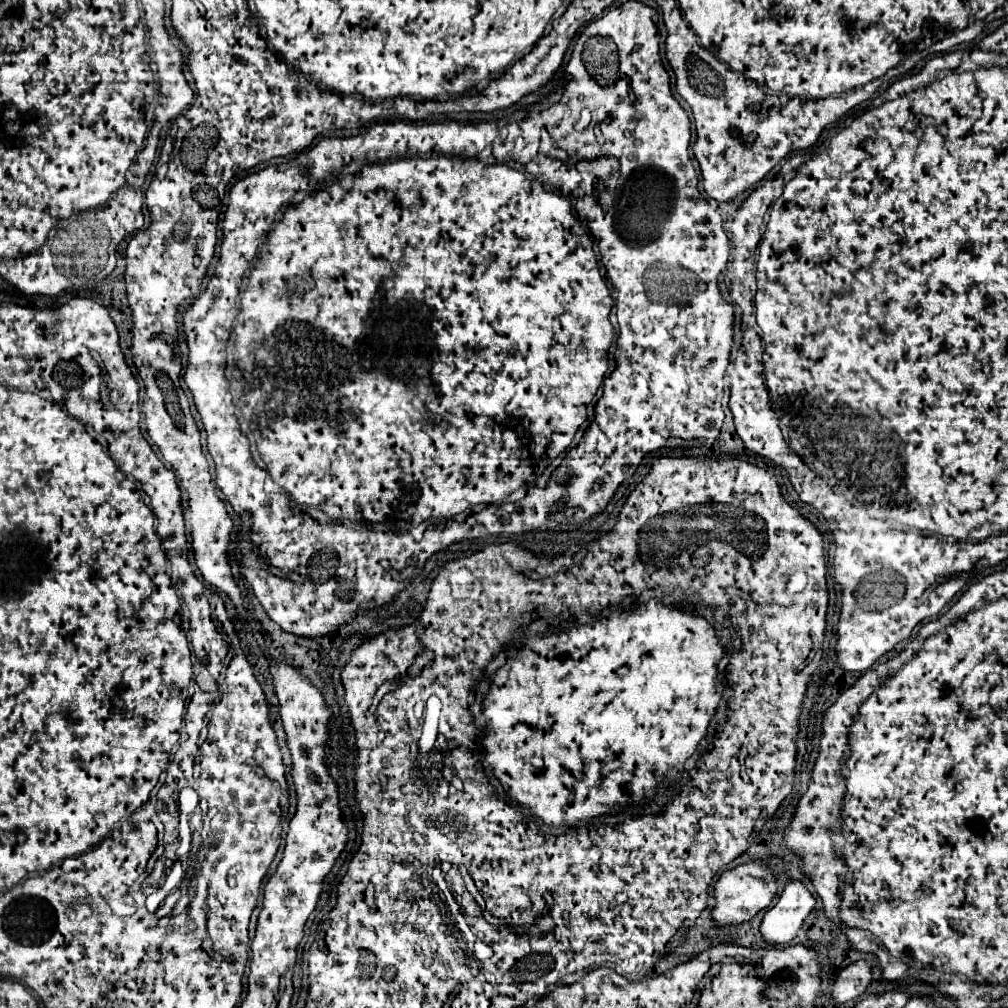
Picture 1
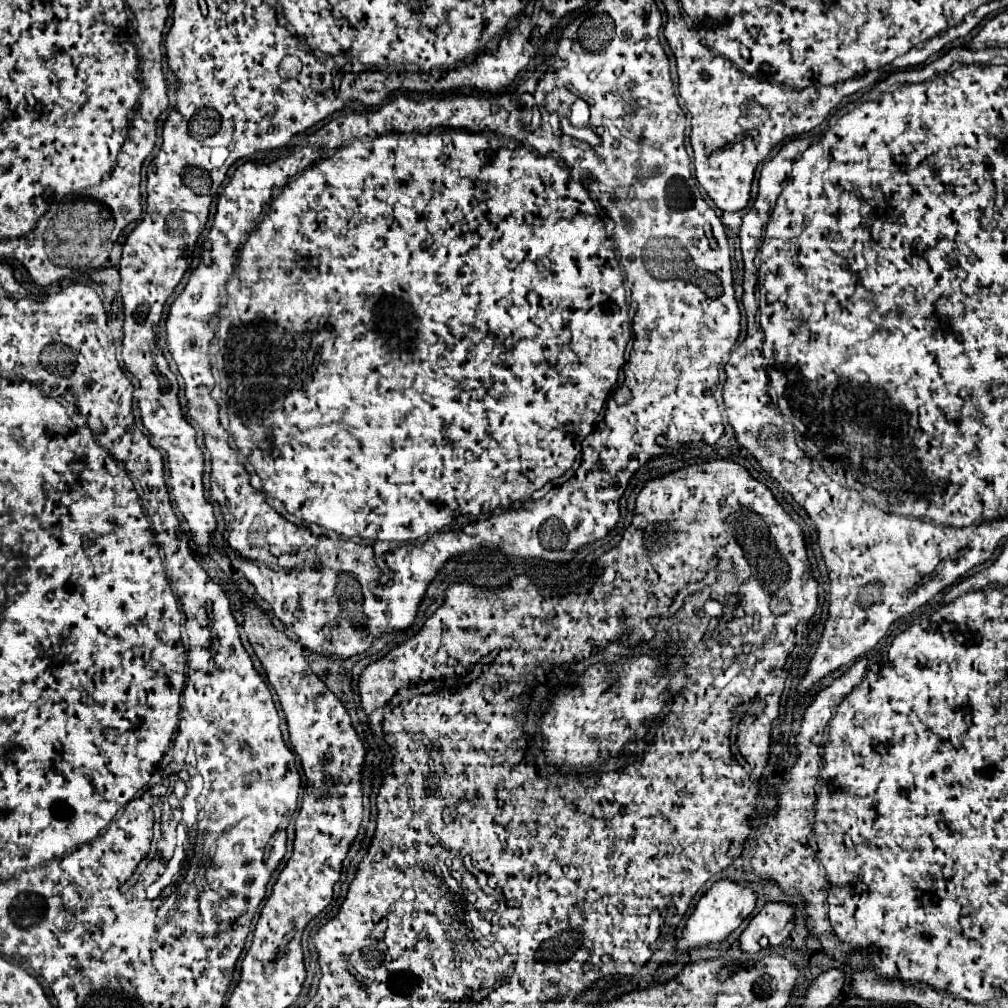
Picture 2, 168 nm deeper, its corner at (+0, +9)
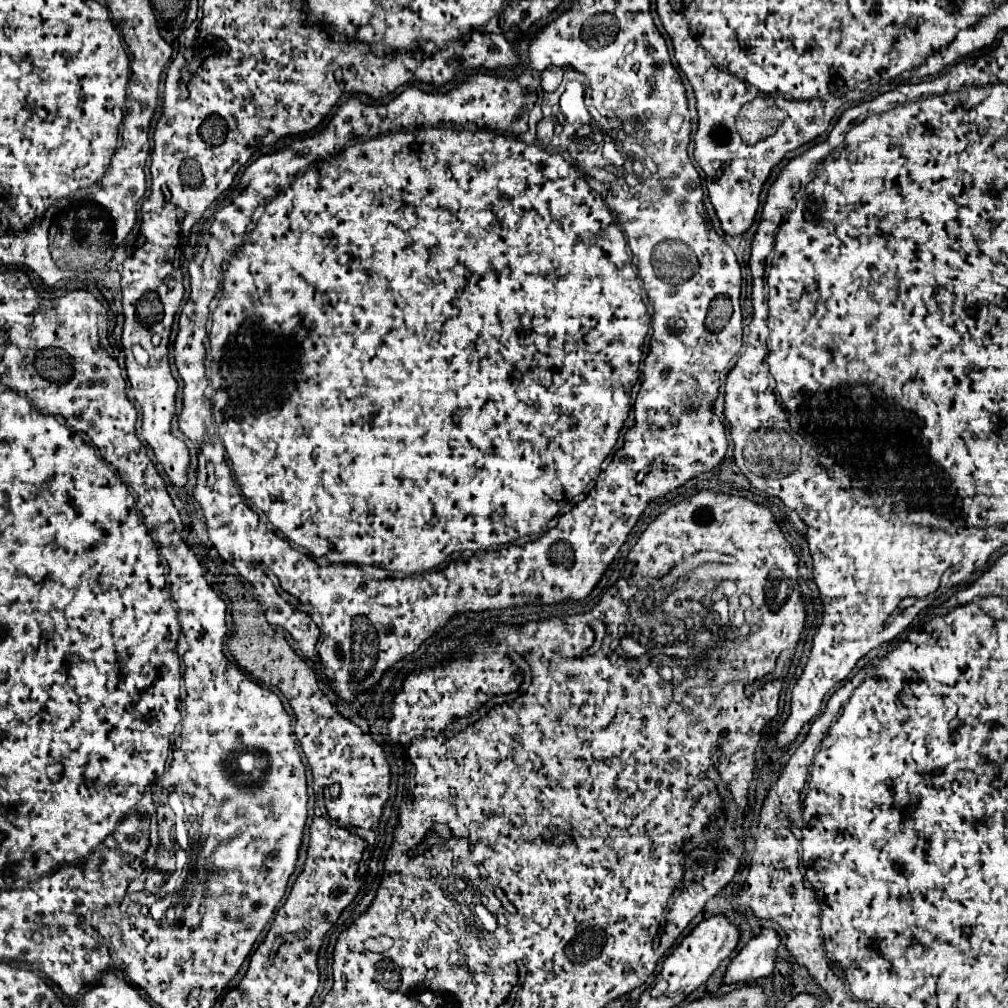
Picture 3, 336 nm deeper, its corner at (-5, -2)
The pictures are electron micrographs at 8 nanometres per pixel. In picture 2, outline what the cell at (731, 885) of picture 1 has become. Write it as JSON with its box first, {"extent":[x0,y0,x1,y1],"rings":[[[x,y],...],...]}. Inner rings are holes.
{"extent":[676,879,758,951],"rings":[[[734,879],[716,881],[704,893],[704,897],[696,903],[694,913],[692,913],[692,917],[686,923],[684,937],[678,941],[676,949],[678,951],[686,951],[686,949],[692,949],[692,947],[700,947],[700,945],[708,945],[708,943],[716,943],[716,941],[726,939],[754,911],[756,899],[758,897],[756,897],[756,893],[750,887],[744,887],[738,881],[734,881]]]}

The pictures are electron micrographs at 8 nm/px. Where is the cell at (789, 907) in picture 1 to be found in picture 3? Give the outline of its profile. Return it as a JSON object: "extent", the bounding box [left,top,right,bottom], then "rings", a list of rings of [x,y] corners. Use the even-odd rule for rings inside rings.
{"extent":[723,930,779,984],"rings":[[[763,930],[761,936],[751,938],[743,946],[743,950],[733,956],[723,976],[723,984],[735,984],[735,982],[747,984],[759,978],[767,978],[775,966],[777,946],[779,936],[773,930]]]}

